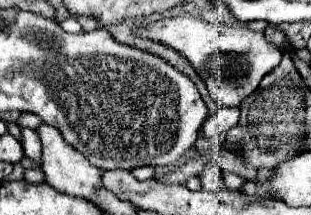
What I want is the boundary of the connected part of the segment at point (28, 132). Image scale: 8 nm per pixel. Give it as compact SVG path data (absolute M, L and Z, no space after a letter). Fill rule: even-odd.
M21 128L21 146L23 146L23 154L41 164L41 140L39 140L39 134L37 130L31 130L31 128Z

